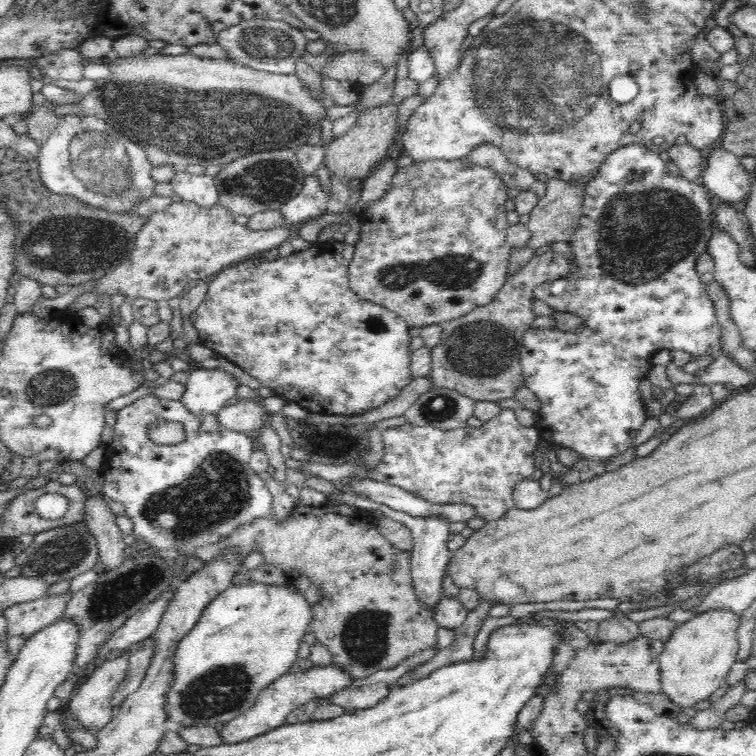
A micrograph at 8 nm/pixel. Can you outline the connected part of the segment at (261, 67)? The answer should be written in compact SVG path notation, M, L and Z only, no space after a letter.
M252 19L224 29L218 36L218 43L233 63L271 74L296 75L296 62L306 52L308 40L302 30L283 20Z

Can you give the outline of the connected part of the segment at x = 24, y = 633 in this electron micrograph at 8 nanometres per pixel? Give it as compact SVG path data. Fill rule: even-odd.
M64 592L4 608L1 615L7 620L5 634L27 639L59 620L70 600L70 592Z

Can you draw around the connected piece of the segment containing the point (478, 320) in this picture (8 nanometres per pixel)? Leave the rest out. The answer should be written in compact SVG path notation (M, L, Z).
M552 249L540 255L534 255L515 274L507 272L502 288L494 295L490 304L485 304L460 318L440 324L439 326L442 327L440 342L431 350L432 368L428 374L429 378L431 378L431 386L433 388L456 390L474 401L495 401L514 398L516 390L523 386L522 367L517 350L521 347L524 334L531 330L532 323L537 317L533 308L531 308L532 300L534 300L533 288L544 281L556 280L556 277L569 277L570 267L571 261L566 255L554 252Z

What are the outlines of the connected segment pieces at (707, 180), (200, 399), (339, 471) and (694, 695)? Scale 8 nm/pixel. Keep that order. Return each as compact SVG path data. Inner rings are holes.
M719 143L710 148L699 182L715 201L739 207L751 192L751 174L738 156L724 150Z
M192 367L192 374L185 384L185 393L179 400L192 414L215 415L228 400L238 396L238 379L232 374L213 367Z
M503 408L492 420L483 421L478 428L469 425L457 429L441 429L432 425L414 426L406 422L401 426L387 428L381 433L384 442L382 460L373 469L364 467L360 461L346 460L340 464L320 464L315 459L311 464L299 466L299 470L306 476L314 475L327 481L342 480L350 476L361 476L403 488L424 500L434 504L470 504L476 509L476 516L487 522L500 520L515 507L513 499L514 486L519 480L534 474L534 464L537 458L536 448L542 438L533 426L522 426L518 422L515 410Z
M709 610L698 613L698 616L678 624L674 632L665 642L664 650L660 656L660 673L662 680L662 693L666 694L676 705L682 707L686 714L693 711L693 706L700 700L706 700L725 683L726 676L738 656L738 626L740 626L740 615L730 610Z

